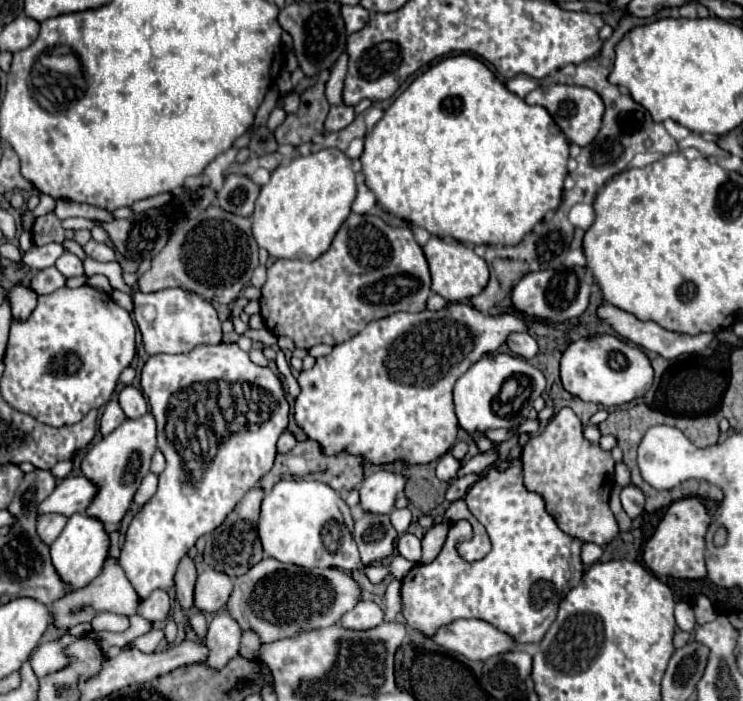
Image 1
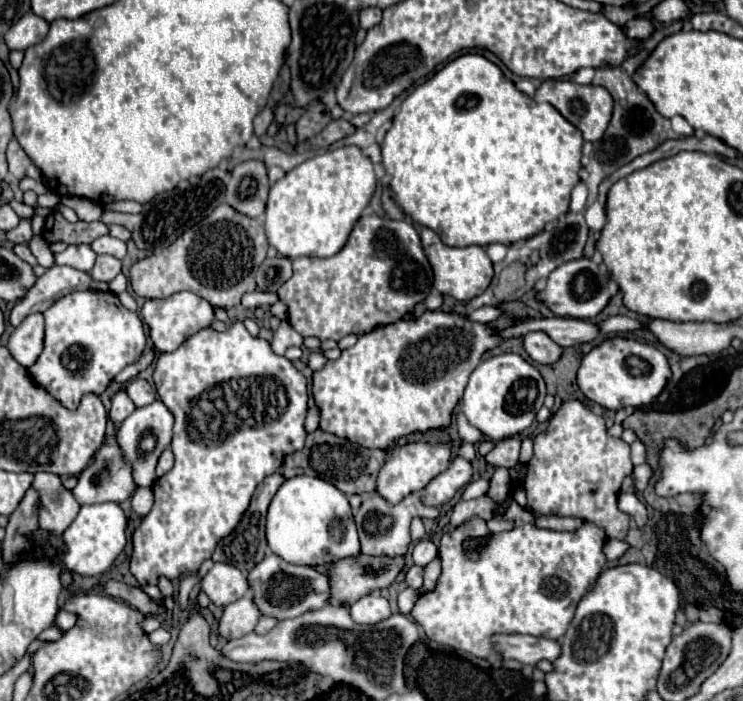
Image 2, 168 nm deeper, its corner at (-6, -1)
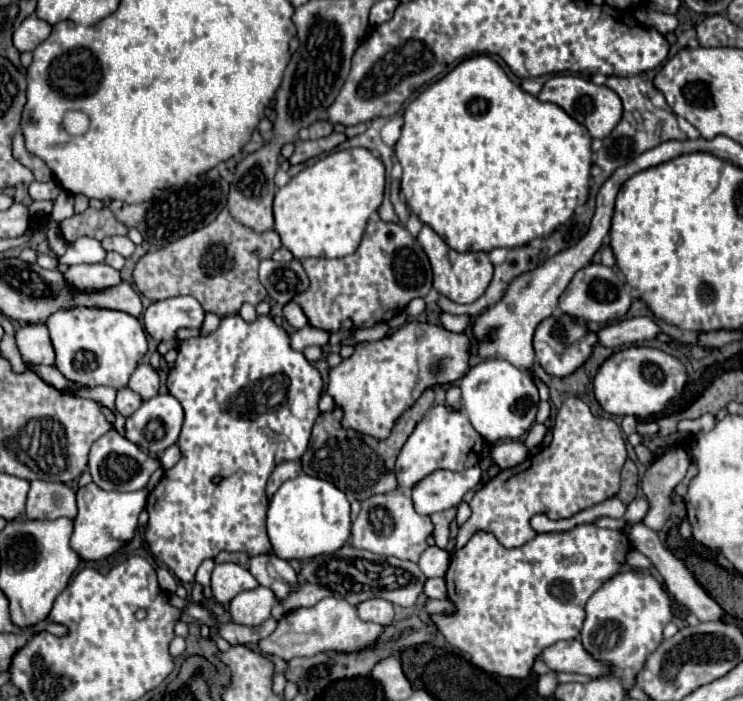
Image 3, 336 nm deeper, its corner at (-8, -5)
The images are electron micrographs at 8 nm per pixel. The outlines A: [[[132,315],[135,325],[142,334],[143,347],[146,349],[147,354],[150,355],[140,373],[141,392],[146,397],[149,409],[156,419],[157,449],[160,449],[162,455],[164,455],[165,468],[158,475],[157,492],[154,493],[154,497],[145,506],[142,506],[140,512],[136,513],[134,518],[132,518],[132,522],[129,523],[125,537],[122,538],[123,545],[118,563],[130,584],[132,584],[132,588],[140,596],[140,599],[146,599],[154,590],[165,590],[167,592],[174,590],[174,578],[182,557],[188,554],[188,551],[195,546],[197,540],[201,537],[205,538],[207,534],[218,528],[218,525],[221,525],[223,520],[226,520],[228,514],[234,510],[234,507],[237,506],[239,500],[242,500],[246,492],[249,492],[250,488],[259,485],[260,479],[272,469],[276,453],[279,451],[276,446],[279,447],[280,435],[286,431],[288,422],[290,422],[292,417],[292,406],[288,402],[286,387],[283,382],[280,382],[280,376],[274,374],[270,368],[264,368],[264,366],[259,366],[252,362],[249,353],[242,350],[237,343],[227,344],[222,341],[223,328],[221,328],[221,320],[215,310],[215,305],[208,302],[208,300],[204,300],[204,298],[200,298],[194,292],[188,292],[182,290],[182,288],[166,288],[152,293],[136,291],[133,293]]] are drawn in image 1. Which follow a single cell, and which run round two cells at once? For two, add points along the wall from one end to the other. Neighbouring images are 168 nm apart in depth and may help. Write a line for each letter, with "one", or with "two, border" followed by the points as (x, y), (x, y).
A: two, border (222, 342), (200, 343), (184, 353), (172, 354), (161, 352), (150, 355)

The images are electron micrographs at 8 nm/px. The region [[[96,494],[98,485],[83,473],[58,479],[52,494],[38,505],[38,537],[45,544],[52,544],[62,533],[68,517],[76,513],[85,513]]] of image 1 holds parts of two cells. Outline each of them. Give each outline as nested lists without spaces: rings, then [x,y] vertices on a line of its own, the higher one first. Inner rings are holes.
[[[83,473],[60,478],[52,494],[38,505],[38,514],[56,513],[69,517],[76,513],[85,513],[96,494],[98,485]]]
[[[48,513],[37,516],[37,534],[38,537],[49,545],[58,538],[66,526],[68,517],[62,514]]]

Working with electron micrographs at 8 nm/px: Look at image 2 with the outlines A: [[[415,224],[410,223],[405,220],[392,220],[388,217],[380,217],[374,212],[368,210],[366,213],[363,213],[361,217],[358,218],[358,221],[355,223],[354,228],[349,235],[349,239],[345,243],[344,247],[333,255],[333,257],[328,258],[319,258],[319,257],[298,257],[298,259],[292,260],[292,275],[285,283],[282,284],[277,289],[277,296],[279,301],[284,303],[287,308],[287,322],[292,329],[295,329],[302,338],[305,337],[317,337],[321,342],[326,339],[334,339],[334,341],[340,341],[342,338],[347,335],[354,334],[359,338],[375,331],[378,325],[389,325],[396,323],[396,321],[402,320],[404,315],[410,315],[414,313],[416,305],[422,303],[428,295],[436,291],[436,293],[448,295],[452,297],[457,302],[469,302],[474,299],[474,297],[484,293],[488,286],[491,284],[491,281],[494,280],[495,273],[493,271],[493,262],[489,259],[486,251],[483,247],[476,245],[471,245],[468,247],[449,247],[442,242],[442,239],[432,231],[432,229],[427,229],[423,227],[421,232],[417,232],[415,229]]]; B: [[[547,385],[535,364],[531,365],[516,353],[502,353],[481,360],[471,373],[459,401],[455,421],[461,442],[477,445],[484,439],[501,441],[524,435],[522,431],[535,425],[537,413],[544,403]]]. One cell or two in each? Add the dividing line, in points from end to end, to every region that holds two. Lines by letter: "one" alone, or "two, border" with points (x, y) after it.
A: two, border (419, 232), (418, 236), (421, 247), (432, 271), (432, 287), (434, 290)
B: two, border (458, 411), (472, 425), (486, 438)

